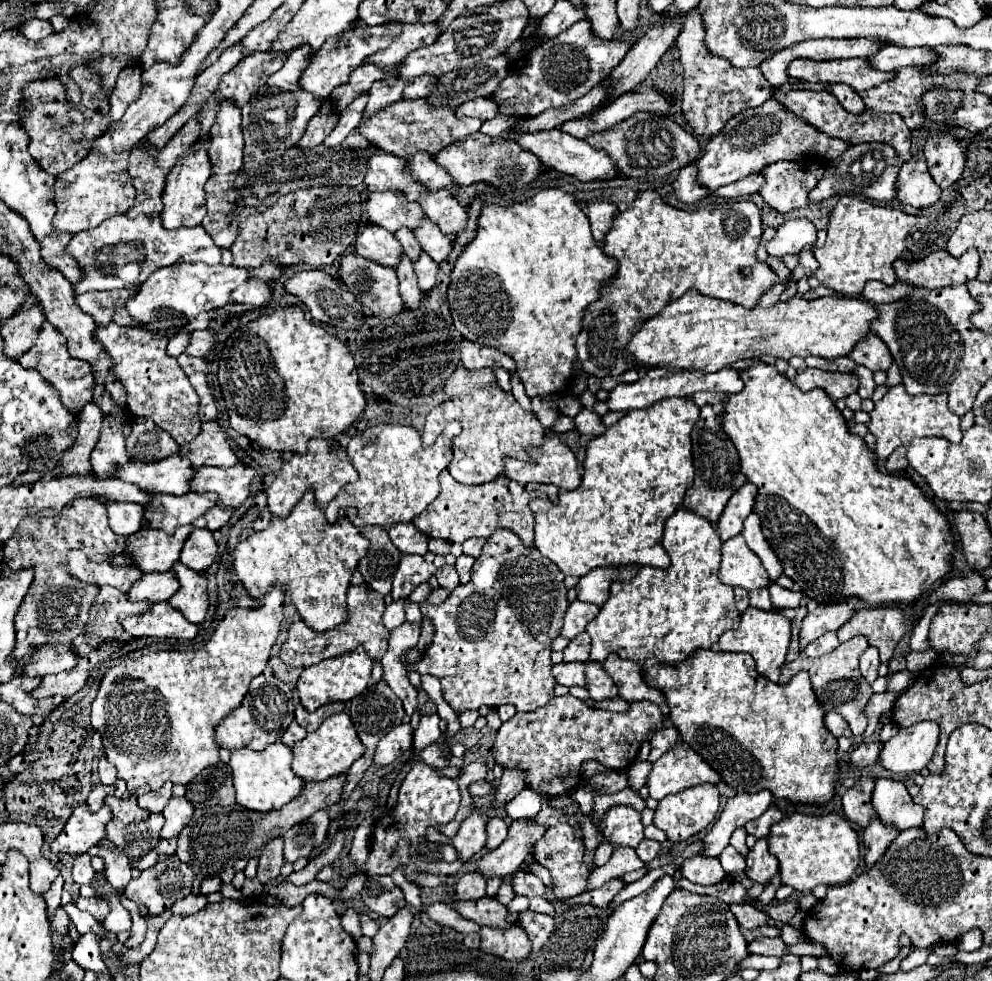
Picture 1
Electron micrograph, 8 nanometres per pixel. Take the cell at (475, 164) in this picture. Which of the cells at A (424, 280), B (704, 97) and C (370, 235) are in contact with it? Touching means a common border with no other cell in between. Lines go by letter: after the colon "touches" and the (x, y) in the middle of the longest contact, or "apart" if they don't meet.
A: apart
B: apart
C: apart

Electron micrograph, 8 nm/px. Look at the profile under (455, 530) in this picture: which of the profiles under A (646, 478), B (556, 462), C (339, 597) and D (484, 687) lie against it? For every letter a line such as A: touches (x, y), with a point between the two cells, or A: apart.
A: touches (534, 521)
B: touches (514, 479)
C: apart
D: touches (514, 532)

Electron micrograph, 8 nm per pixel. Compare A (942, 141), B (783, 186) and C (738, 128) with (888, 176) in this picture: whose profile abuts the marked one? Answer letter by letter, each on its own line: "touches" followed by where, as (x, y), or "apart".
A: apart
B: touches (815, 184)
C: touches (836, 157)

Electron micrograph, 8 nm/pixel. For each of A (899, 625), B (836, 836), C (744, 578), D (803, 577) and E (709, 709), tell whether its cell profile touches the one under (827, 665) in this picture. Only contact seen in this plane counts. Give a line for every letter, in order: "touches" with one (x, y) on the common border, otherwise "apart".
A: touches (857, 635)
B: apart
C: apart
D: apart
E: touches (811, 685)

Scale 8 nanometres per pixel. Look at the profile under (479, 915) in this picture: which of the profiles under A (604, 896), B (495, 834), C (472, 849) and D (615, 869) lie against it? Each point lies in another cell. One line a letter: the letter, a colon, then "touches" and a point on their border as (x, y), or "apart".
A: apart
B: apart
C: apart
D: apart

